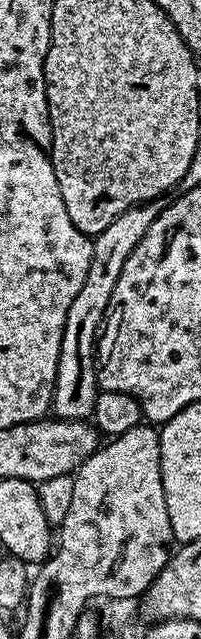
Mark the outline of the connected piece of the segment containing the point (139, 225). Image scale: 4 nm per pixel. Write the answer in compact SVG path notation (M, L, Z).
M158 201L136 204L127 209L109 228L94 235L91 247L93 256L89 260L89 272L85 272L85 284L81 284L81 292L69 304L69 312L65 316L65 328L61 336L61 356L57 360L57 376L55 391L51 397L50 413L57 418L70 422L81 422L90 419L95 412L95 397L100 394L97 380L97 339L101 333L104 318L107 317L109 300L113 296L113 288L117 288L117 280L121 280L121 268L125 268L125 260L141 244L145 232L149 232L149 224L157 220L161 209Z

